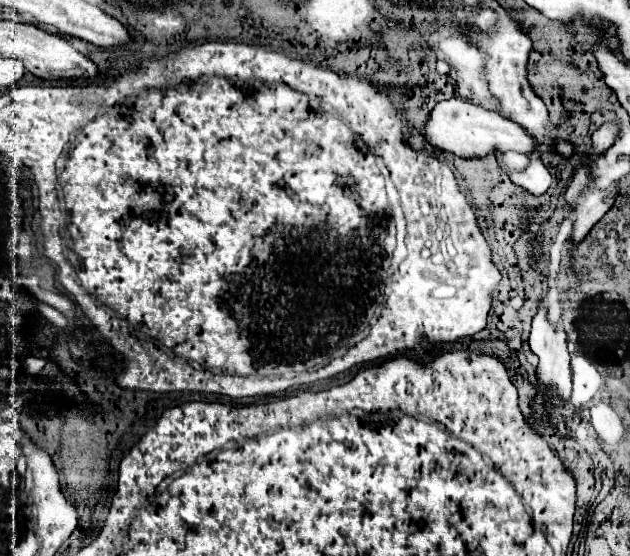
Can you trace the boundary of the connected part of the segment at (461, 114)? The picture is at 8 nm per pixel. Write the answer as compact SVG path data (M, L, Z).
M460 98L440 102L432 110L430 120L424 128L424 134L418 134L418 132L412 134L410 144L414 148L436 146L440 150L448 150L448 152L454 152L464 158L486 156L488 152L494 152L494 148L502 148L502 152L516 150L516 152L524 152L524 154L530 152L530 148L534 148L534 140L530 140L530 136L526 136L524 128L518 128L518 124L498 116L496 112L468 104L466 100L460 100Z

